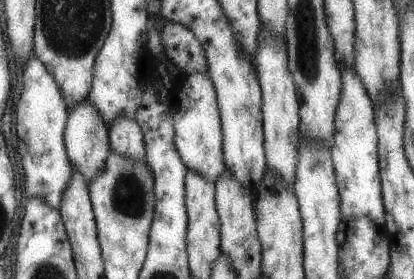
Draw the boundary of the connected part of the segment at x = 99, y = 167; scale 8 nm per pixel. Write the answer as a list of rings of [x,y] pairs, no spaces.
[[[90,101],[77,103],[67,112],[62,134],[67,158],[89,184],[103,170],[105,159],[108,157],[108,128]]]

